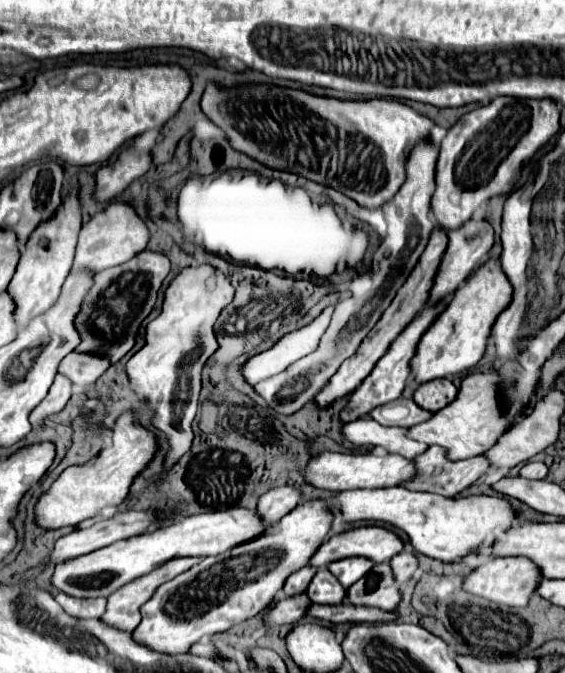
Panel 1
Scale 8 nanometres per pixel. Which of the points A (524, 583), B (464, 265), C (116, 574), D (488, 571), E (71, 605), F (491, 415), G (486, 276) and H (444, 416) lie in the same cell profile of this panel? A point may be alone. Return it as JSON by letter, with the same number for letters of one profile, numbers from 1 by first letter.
{"A":1,"B":2,"C":3,"D":1,"E":4,"F":5,"G":6,"H":5}

